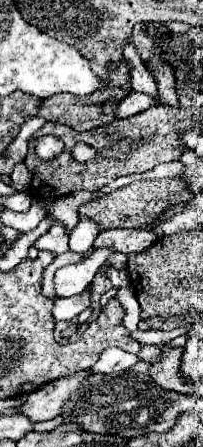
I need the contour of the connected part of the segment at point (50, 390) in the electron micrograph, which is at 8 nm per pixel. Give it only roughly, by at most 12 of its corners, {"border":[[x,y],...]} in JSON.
{"border":[[80,370],[28,394],[20,414],[52,420],[70,394],[90,376]]}

